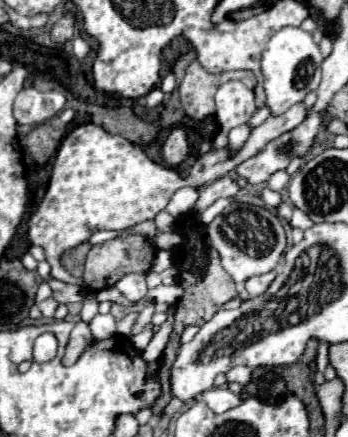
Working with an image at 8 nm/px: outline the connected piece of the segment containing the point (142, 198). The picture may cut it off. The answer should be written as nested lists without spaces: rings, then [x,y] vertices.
[[[303,102],[293,104],[281,116],[269,116],[261,126],[253,128],[247,144],[241,148],[237,156],[231,158],[227,154],[227,148],[209,150],[205,156],[195,160],[185,178],[179,176],[175,168],[153,162],[143,152],[143,148],[133,146],[123,136],[113,136],[97,124],[81,124],[67,134],[67,138],[61,142],[57,150],[45,198],[27,222],[27,236],[31,244],[37,244],[45,250],[53,278],[83,286],[81,278],[69,276],[69,272],[61,266],[59,258],[65,250],[71,250],[81,242],[87,242],[95,230],[127,230],[139,222],[153,220],[155,214],[167,206],[167,200],[173,196],[173,192],[185,186],[201,188],[227,176],[235,170],[239,162],[255,156],[255,152],[259,152],[259,148],[263,148],[267,140],[273,140],[275,136],[281,136],[283,132],[289,132],[291,128],[299,126],[303,122],[303,116]]]

